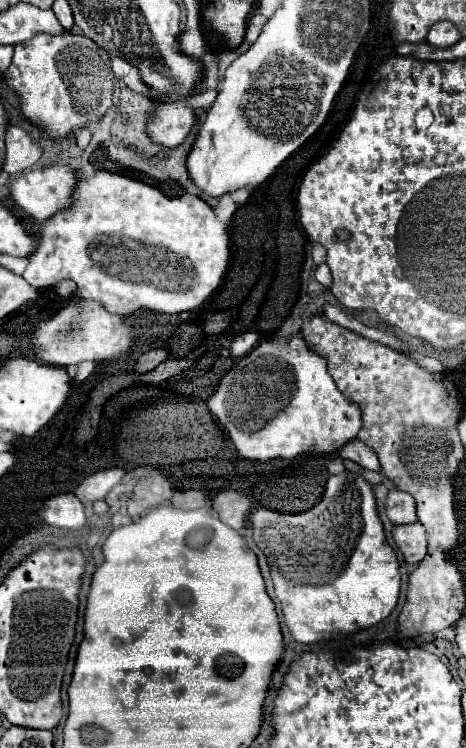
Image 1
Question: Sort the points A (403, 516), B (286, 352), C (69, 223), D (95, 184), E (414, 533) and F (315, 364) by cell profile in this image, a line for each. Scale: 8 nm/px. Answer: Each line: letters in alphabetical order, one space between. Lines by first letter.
A
B F
C D
E

